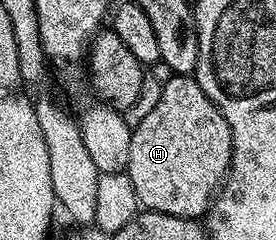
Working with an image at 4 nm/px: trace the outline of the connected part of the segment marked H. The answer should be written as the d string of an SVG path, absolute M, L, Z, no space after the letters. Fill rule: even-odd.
M171 74L146 116L133 124L125 174L145 210L198 219L230 170L232 135L228 121L189 75Z

